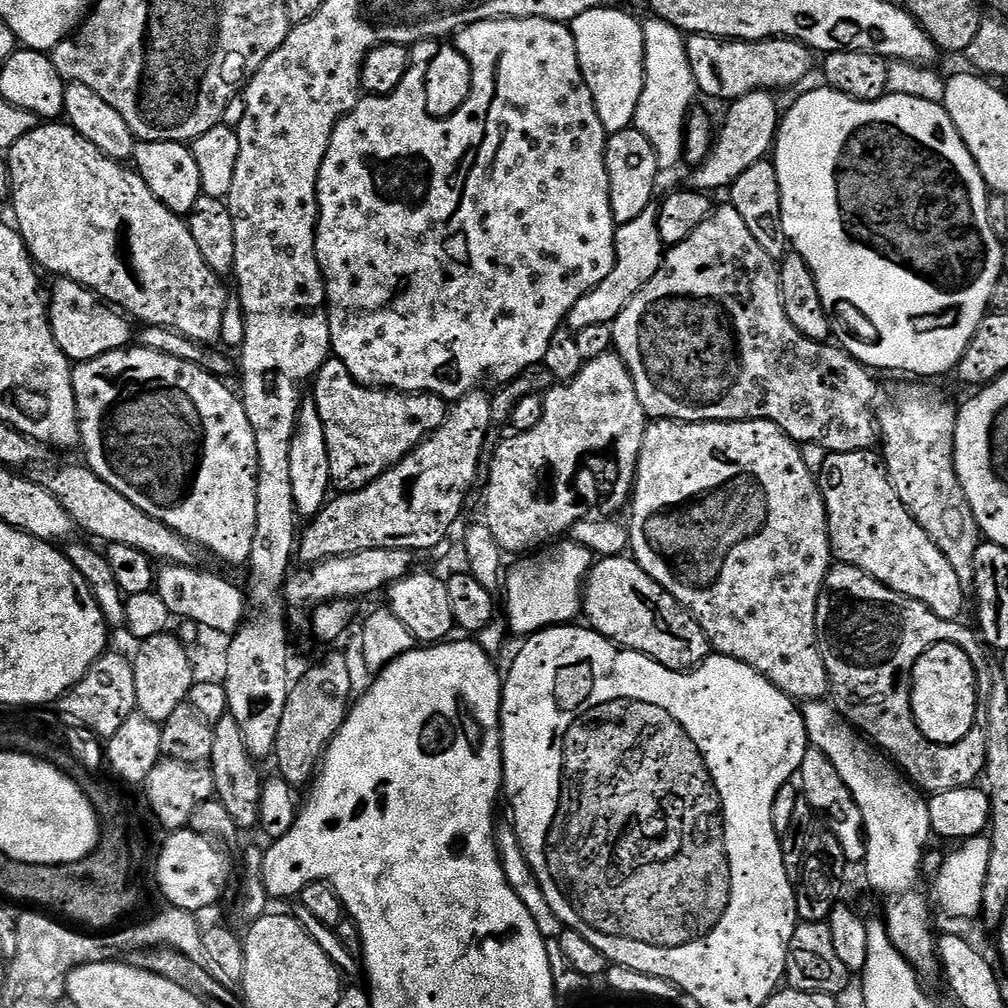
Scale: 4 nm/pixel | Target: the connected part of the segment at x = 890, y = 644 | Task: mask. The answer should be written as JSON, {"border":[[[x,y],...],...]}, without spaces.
{"border":[[[833,563],[820,591],[816,611],[816,646],[824,659],[830,696],[836,709],[925,794],[970,788],[984,775],[986,734],[983,723],[977,722],[965,738],[954,745],[931,744],[915,724],[911,708],[912,671],[915,663],[936,643],[954,643],[955,646],[960,646],[969,656],[977,674],[989,671],[990,663],[984,657],[985,645],[973,629],[972,632],[964,622],[938,618],[938,614],[934,614],[934,610],[922,602],[890,590],[870,574],[849,564]]]}

